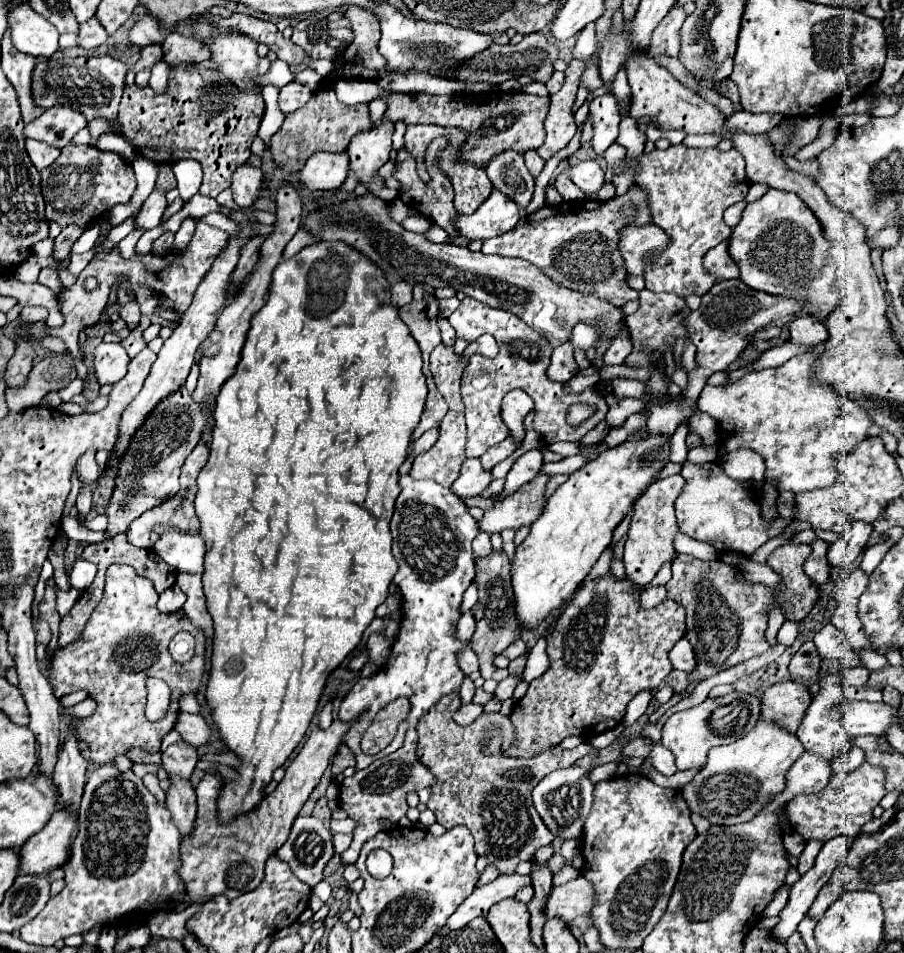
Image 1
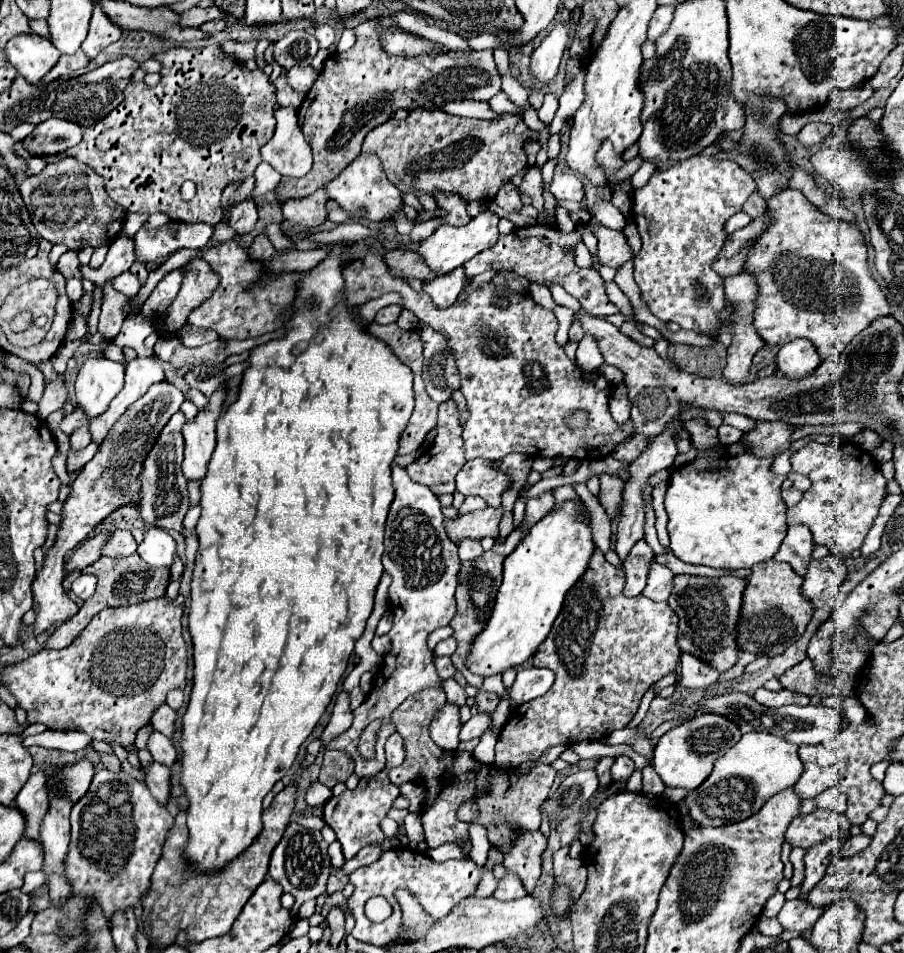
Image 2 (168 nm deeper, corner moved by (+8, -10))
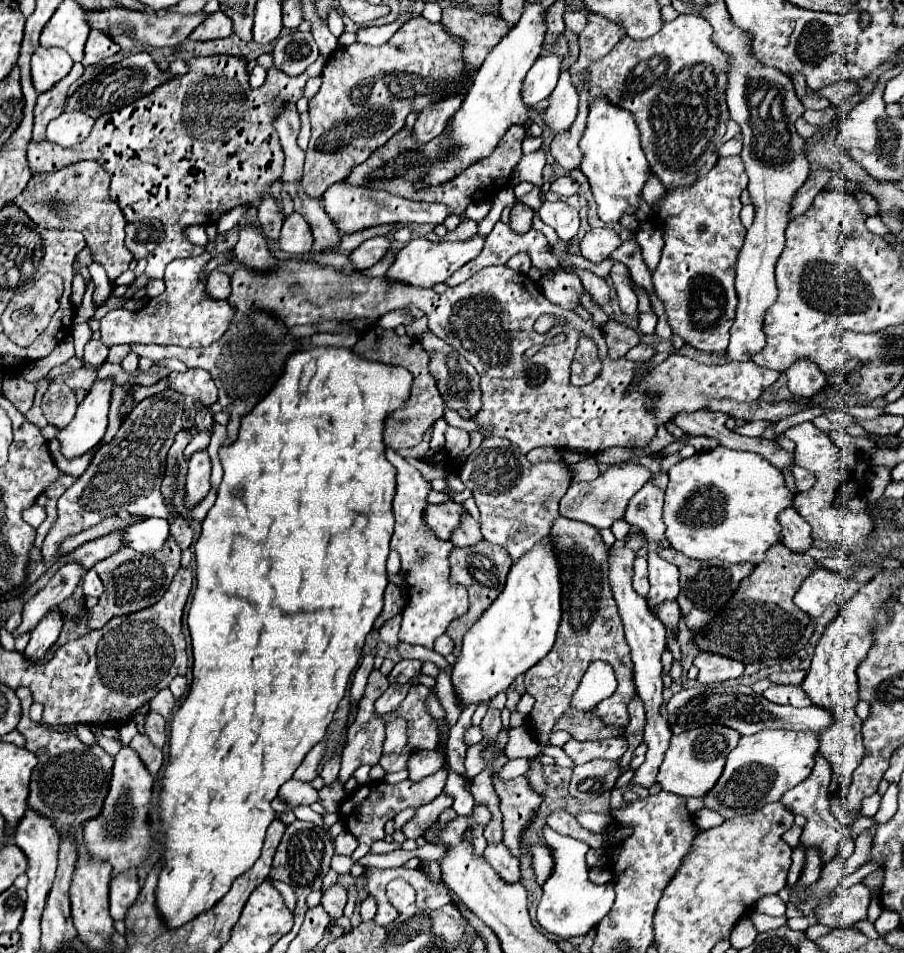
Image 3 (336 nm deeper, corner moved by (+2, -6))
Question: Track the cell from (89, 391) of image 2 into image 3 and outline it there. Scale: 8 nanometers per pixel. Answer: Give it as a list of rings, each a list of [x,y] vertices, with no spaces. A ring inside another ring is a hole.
[[[110,379],[94,381],[92,391],[78,405],[74,419],[56,435],[56,439],[60,441],[60,453],[66,459],[82,457],[104,437],[108,425],[112,387],[114,385]]]

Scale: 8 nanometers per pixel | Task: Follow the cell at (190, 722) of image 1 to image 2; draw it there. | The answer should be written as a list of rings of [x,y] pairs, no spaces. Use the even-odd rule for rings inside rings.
[[[162,705],[152,717],[152,727],[172,739],[176,731],[176,711],[172,711],[168,705]]]

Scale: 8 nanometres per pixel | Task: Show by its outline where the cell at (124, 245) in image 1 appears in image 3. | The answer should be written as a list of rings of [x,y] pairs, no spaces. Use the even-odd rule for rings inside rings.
[[[202,253],[198,257],[172,261],[164,273],[163,279],[166,284],[164,293],[151,298],[143,310],[108,311],[108,315],[100,319],[100,341],[106,347],[120,343],[208,347],[212,341],[220,339],[234,317],[234,307],[228,301],[212,299],[206,293],[206,279],[210,275],[210,271],[206,271],[206,263],[210,259],[212,259],[210,253]]]

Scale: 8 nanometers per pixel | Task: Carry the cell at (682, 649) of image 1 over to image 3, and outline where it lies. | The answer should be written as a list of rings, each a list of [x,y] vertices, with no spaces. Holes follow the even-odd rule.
[[[698,653],[698,657],[694,659],[694,665],[700,669],[698,681],[702,685],[738,679],[744,673],[742,663],[738,663],[734,659],[726,659],[722,655],[714,655],[714,653]]]

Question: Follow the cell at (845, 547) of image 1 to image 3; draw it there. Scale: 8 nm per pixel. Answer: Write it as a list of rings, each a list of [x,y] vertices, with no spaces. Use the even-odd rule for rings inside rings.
[[[816,569],[800,587],[794,597],[794,603],[810,615],[810,619],[818,619],[824,609],[842,595],[844,583],[840,573],[832,573],[830,569]]]

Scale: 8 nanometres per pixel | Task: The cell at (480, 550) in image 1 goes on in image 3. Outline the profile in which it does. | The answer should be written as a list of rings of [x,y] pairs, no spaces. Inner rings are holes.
[[[466,513],[462,517],[462,523],[458,529],[454,529],[454,535],[450,535],[450,541],[456,545],[456,547],[470,547],[474,545],[476,541],[482,539],[482,533],[480,533],[480,525],[478,521]]]

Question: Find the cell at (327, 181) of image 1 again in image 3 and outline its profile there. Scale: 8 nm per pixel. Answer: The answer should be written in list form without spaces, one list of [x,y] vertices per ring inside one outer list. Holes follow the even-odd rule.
[[[292,213],[284,219],[282,231],[280,231],[280,249],[284,253],[290,253],[292,257],[304,257],[308,259],[312,251],[312,233],[308,223],[302,219],[302,215]]]

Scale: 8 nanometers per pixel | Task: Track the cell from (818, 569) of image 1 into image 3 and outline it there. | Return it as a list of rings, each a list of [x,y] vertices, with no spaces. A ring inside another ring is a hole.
[[[786,507],[786,511],[780,511],[778,521],[782,525],[782,535],[780,535],[782,545],[786,545],[790,551],[796,551],[796,553],[802,553],[804,549],[812,547],[812,539],[810,539],[812,529],[798,515],[794,507]]]

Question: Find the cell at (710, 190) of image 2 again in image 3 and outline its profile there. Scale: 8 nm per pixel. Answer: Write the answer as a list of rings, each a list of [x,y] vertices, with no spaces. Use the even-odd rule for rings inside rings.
[[[740,155],[736,157],[720,157],[714,169],[698,179],[690,187],[678,187],[676,191],[668,191],[664,199],[660,201],[660,211],[658,219],[662,221],[664,227],[664,251],[660,265],[652,273],[654,279],[654,289],[656,295],[662,299],[666,305],[666,315],[668,315],[668,325],[672,333],[680,335],[684,343],[688,343],[694,349],[714,353],[714,355],[724,355],[728,347],[728,329],[734,323],[736,315],[736,289],[734,289],[734,279],[736,279],[736,259],[738,253],[744,245],[744,235],[746,229],[740,223],[740,193],[748,187],[748,175],[744,171],[744,163]]]

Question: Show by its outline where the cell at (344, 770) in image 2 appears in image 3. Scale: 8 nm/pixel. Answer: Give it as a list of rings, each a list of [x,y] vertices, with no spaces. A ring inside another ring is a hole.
[[[334,781],[330,787],[322,787],[322,791],[318,793],[318,801],[320,801],[320,805],[324,807],[324,815],[326,815],[326,813],[336,813],[338,807],[342,805],[342,801],[344,801],[346,797],[348,797],[348,795],[346,795],[344,787],[342,787],[338,781]]]

